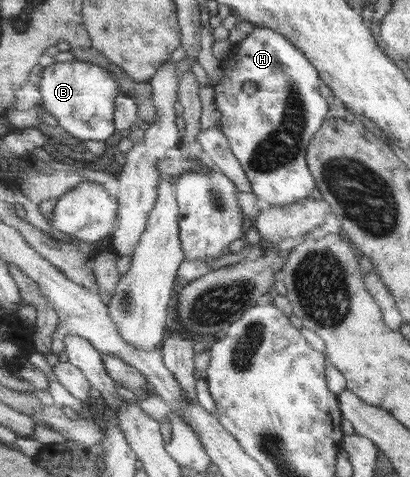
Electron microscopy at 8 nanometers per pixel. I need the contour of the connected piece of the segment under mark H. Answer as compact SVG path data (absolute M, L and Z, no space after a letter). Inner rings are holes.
M264 25L253 26L251 33L249 33L241 42L233 44L233 49L234 51L231 55L223 60L226 71L224 79L222 79L222 81L216 86L213 85L213 99L217 105L217 110L221 115L219 126L228 137L231 151L237 156L237 159L239 159L243 166L243 170L247 173L247 176L251 181L253 192L258 195L258 198L265 207L287 206L299 202L300 200L305 200L305 198L309 198L311 193L313 193L313 189L318 188L315 178L308 166L308 145L311 143L311 140L314 138L317 131L319 131L319 128L325 123L327 113L331 111L331 109L329 109L329 103L325 100L326 98L319 93L319 87L324 84L324 81L320 78L320 73L316 66L313 65L312 61L309 61L309 58L303 53L303 51L297 49L297 46L293 45L293 42L289 41L289 38L286 38L283 34L275 32L274 29L269 29ZM244 81L256 82L255 87L257 87L257 89L253 94L250 95L249 93L245 93L245 89L243 89Z

